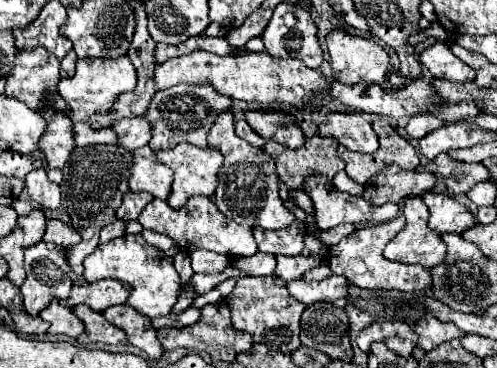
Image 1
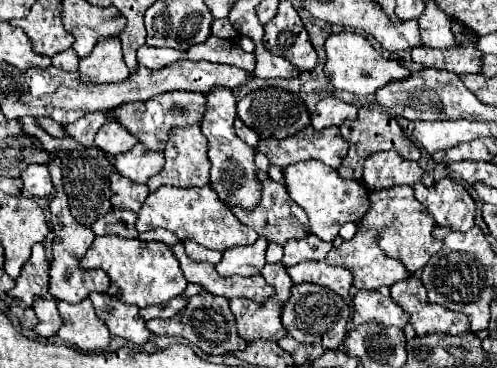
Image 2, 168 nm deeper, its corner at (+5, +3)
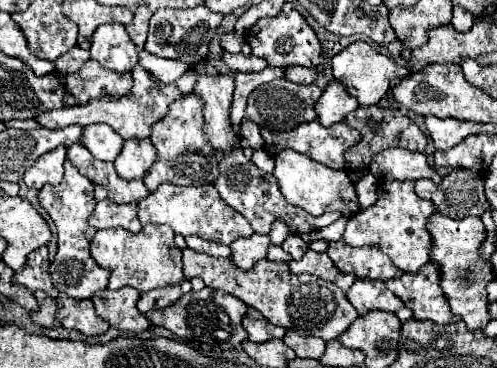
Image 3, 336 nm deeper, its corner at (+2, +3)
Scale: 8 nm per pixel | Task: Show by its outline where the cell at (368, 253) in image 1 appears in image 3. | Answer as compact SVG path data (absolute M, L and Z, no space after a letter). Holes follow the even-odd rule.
M343 240L331 242L329 258L341 272L351 272L357 278L387 282L403 276L403 272L397 266L393 266L393 262L385 254L381 254L379 248L373 246L353 248L347 246Z

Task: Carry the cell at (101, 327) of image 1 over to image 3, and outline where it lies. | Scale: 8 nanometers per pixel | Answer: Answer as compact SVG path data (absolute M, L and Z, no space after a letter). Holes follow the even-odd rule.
M63 292L57 296L59 324L69 330L79 330L83 336L93 338L109 330L109 324L101 320L93 308L91 300L73 300Z

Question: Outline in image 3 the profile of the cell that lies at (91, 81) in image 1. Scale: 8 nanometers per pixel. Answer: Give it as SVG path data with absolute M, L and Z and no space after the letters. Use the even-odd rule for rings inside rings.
M101 24L91 42L91 58L101 66L125 74L137 64L137 48L123 24Z

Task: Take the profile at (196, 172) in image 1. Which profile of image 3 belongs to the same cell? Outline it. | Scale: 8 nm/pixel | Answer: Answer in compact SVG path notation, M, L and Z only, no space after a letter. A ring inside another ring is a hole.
M189 94L181 100L175 100L167 112L167 116L153 126L151 142L157 148L157 164L145 174L143 182L149 192L155 192L161 184L177 184L177 186L205 186L217 180L217 154L203 138L203 104L197 96Z

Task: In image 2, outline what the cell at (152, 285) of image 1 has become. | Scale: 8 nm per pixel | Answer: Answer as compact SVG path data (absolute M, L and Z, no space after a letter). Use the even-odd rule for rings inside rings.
M96 236L80 266L86 270L100 268L110 276L108 294L138 308L152 304L166 304L170 298L180 296L186 288L186 278L182 276L180 262L164 242L144 242L140 238L120 238L120 236Z

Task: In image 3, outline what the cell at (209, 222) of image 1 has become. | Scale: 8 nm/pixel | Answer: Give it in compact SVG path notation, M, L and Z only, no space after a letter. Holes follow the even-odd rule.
M161 184L157 192L151 192L145 200L137 204L137 216L141 226L147 224L165 224L173 228L175 234L189 236L195 234L205 240L231 244L241 236L253 236L253 228L249 228L249 222L229 208L221 196L217 196L217 190L213 186L175 186L175 184Z

